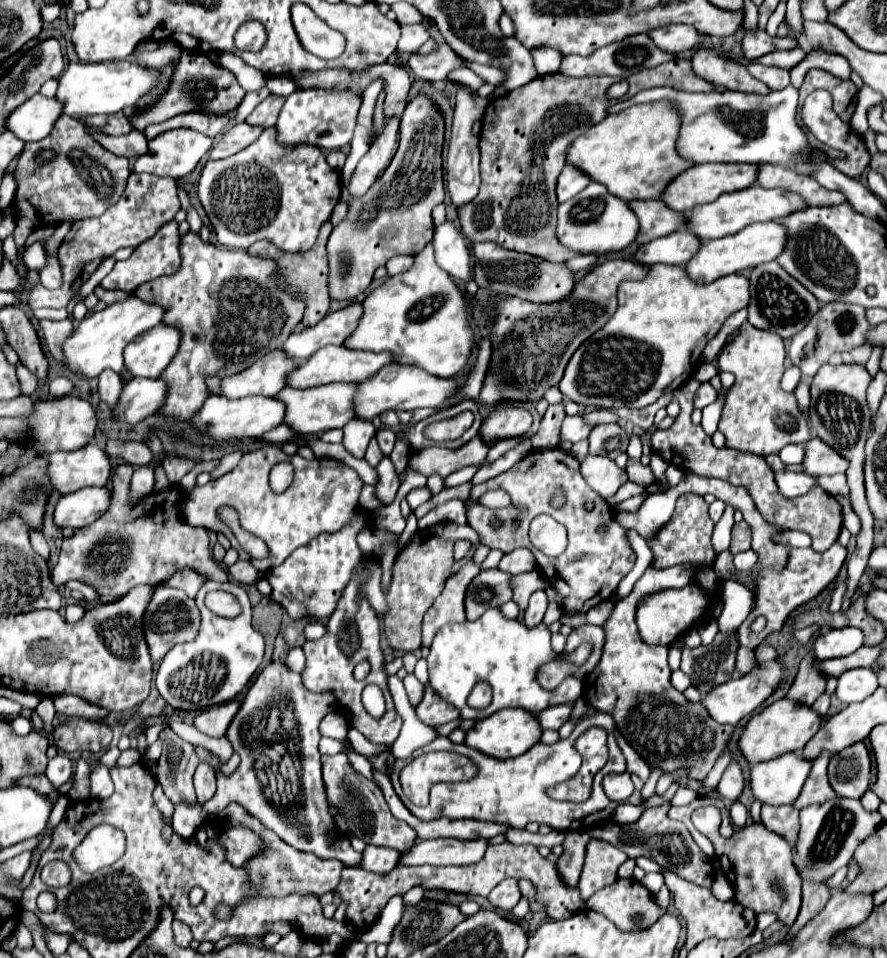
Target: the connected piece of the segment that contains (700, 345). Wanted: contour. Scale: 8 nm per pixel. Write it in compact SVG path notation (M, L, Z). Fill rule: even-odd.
M652 265L644 281L620 283L614 317L572 355L558 383L562 395L600 409L654 403L664 391L680 387L690 377L690 369L694 373L706 343L720 331L724 319L748 305L748 287L748 279L738 273L706 285L694 283L678 265Z

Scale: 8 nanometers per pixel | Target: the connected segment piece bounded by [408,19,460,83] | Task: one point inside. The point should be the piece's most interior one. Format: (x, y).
(433, 67)

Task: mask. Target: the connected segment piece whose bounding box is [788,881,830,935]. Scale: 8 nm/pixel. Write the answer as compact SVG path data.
M826 881L816 883L816 887L808 887L808 883L802 883L802 909L788 935L794 935L800 927L804 927L804 923L808 923L808 919L812 919L812 915L818 915L824 909L828 897L830 889L826 887Z

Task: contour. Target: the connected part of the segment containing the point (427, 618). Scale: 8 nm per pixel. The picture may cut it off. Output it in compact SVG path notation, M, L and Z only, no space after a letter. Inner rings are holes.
M470 559L456 575L452 575L446 581L444 591L438 595L438 599L432 603L432 607L424 615L424 625L422 625L422 645L424 647L432 645L432 639L442 625L466 621L464 591L478 573L480 573L480 565L474 563L474 559Z

